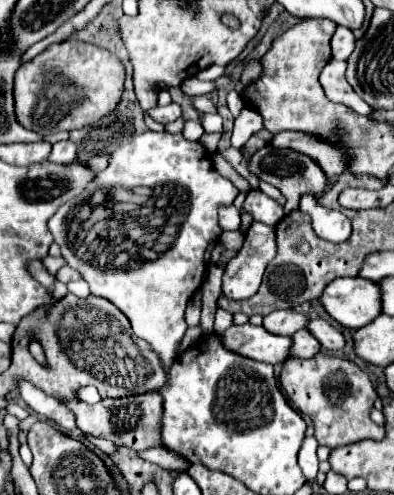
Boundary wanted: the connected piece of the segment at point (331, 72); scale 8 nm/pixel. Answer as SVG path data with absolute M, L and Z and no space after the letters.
M334 59L322 69L322 73L320 73L320 83L322 83L324 91L326 91L326 97L328 97L330 101L344 103L346 107L354 109L354 111L360 113L360 115L372 115L374 109L372 109L368 103L364 103L364 101L354 93L354 89L350 87L350 83L348 83L346 77L344 77L344 71L346 71L346 63L344 63L344 61L334 61Z

